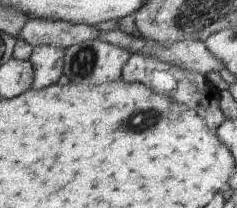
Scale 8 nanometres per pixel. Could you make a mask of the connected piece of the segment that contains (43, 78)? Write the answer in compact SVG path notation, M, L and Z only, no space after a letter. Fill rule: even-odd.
M48 44L32 48L32 54L28 58L33 70L31 87L39 90L47 85L57 84L63 74L64 52L64 48Z

